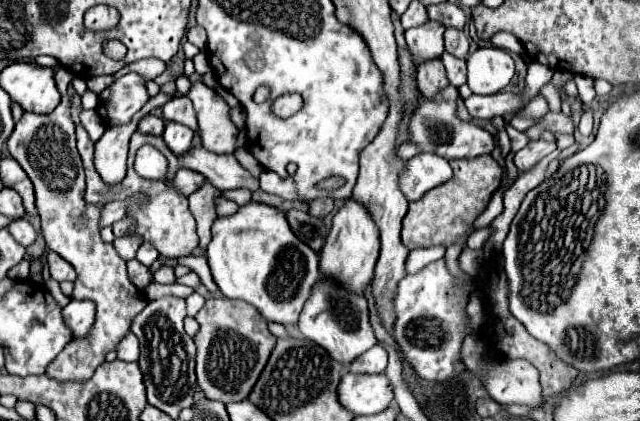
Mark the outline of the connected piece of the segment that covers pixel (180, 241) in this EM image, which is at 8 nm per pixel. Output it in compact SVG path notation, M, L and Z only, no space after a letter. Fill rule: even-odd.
M79 124L77 126L77 150L81 154L81 160L83 160L83 166L85 166L85 174L87 174L87 190L85 190L85 200L87 202L111 202L111 200L123 200L123 196L131 196L131 192L137 192L137 190L143 190L143 192L151 192L151 204L143 204L143 208L135 208L135 212L131 212L131 216L135 218L137 222L137 232L139 236L143 236L145 242L153 242L155 248L159 250L159 254L167 256L167 258L181 258L181 256L189 256L197 246L199 246L199 238L197 238L197 232L195 232L195 218L191 216L189 208L187 208L187 198L171 188L167 188L167 180L171 180L179 168L179 158L165 146L163 138L159 136L143 136L138 130L133 134L133 138L130 140L129 152L127 158L127 173L125 180L117 186L109 186L105 184L101 178L99 178L99 172L95 172L95 164L93 164L93 142L91 138L87 136L85 128ZM141 146L153 146L157 148L167 160L169 160L169 168L167 168L167 174L163 180L147 180L143 176L139 176L133 168L133 160L135 160L135 154Z

